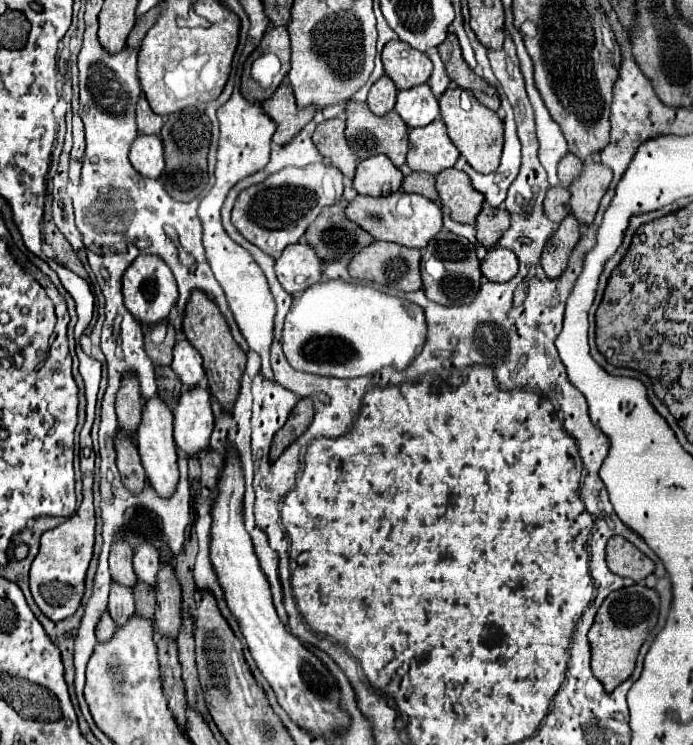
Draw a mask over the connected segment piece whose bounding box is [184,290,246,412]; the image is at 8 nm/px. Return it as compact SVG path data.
M194 292L188 306L186 306L186 314L184 314L184 334L188 338L188 342L200 352L200 356L204 358L204 372L210 384L210 392L218 400L218 404L222 406L222 410L232 410L238 394L240 394L240 378L244 374L244 362L246 362L246 354L244 350L234 342L230 328L224 320L224 316L220 314L218 306L202 292Z

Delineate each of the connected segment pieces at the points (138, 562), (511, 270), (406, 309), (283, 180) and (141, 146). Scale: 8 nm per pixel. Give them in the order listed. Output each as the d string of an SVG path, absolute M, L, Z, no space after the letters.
M142 544L134 550L134 572L140 582L156 588L156 574L160 568L160 554L154 546Z
M490 248L482 260L482 274L492 282L508 282L518 272L518 258L512 250Z
M318 282L296 296L284 322L284 354L294 370L318 376L360 378L386 366L408 368L426 342L426 316L420 306L364 284Z
M310 164L306 168L288 166L266 178L262 184L240 192L232 210L232 224L248 242L276 258L288 244L300 242L306 228L316 220L324 206L340 200L342 172L338 168L326 164Z
M138 134L130 150L130 162L138 174L146 178L160 178L164 170L164 148L160 138Z

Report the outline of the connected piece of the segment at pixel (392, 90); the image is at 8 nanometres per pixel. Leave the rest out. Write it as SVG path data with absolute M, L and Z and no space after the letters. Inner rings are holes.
M382 76L380 80L376 80L376 82L372 84L372 88L370 88L370 92L368 92L366 104L368 104L368 108L370 108L374 114L382 116L382 114L386 114L386 112L390 112L390 110L394 108L396 92L398 92L398 90L396 90L394 82L392 82L388 76Z

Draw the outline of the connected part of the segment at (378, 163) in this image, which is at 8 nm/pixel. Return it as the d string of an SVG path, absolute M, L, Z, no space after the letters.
M370 156L356 168L354 188L358 194L388 196L402 186L404 174L392 164L388 156Z

